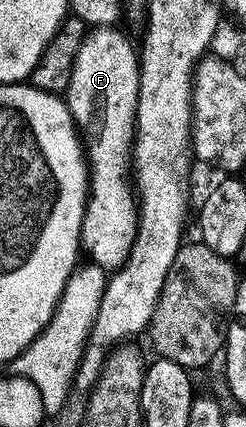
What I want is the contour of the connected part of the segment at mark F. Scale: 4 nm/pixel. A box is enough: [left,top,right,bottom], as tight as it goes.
[67,27,139,270]

